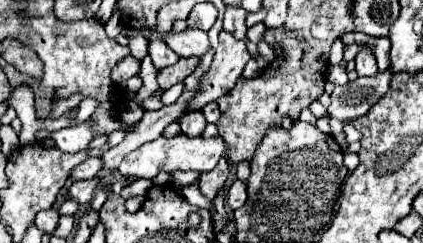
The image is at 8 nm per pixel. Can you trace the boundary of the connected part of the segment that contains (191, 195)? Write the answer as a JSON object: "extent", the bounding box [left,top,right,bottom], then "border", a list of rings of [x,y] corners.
{"extent":[182,181,211,209],"border":[[[199,181],[194,182],[191,185],[183,186],[182,193],[184,199],[189,201],[191,205],[195,207],[209,209],[211,207],[211,201],[207,199],[200,191],[198,187]]]}

